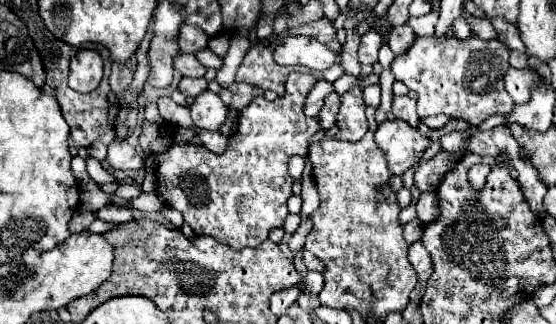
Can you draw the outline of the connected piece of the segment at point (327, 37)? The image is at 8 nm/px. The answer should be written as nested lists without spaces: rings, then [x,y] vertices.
[[[319,19],[319,21],[313,21],[313,23],[305,23],[301,27],[295,27],[295,29],[289,29],[287,35],[307,35],[307,37],[315,37],[317,41],[321,43],[328,43],[330,49],[335,53],[340,53],[341,44],[335,40],[335,27],[329,19]]]

